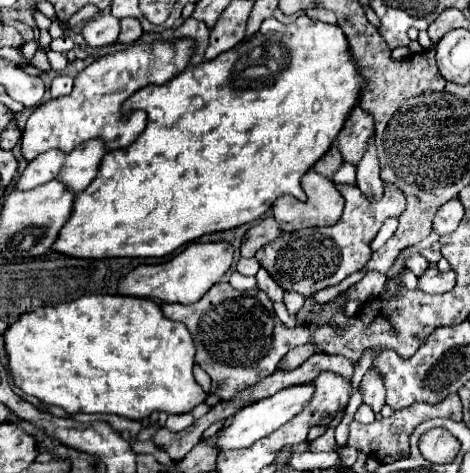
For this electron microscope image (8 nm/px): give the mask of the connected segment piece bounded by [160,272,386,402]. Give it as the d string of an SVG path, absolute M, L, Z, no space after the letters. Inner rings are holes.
M380 272L366 274L358 284L340 292L334 300L326 302L314 324L300 326L300 328L286 328L278 320L272 300L260 288L252 288L252 290L242 292L242 290L232 288L228 282L214 284L210 288L210 292L202 296L202 300L198 300L190 306L162 302L160 310L164 312L166 318L186 324L186 328L190 330L194 344L196 344L196 364L204 372L208 372L208 376L212 378L210 392L216 394L224 402L224 400L232 400L244 388L270 376L276 370L280 358L290 348L296 348L300 344L310 342L312 332L316 332L316 328L320 324L326 324L342 306L346 306L348 300L358 298L362 302L368 302L368 300L376 298L380 294L384 282L386 282L386 276Z

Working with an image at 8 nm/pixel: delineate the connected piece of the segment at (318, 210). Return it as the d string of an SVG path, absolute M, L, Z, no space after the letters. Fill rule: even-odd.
M308 170L302 178L302 188L308 196L306 202L300 202L292 196L280 196L276 204L272 206L274 218L284 232L294 232L294 230L308 228L308 226L332 226L340 220L342 210L344 210L344 198L332 180L328 180L326 176L320 176L316 170Z

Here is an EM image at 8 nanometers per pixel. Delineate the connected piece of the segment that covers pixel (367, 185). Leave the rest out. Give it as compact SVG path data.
M370 140L368 152L356 166L356 178L358 178L358 188L370 202L376 202L376 200L380 200L380 196L384 196L384 182L380 180L380 168L378 168L374 140Z

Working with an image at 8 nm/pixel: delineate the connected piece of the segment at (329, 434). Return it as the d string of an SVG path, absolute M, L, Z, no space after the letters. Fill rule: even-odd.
M344 410L336 415L336 418L329 424L327 432L309 442L308 446L311 452L332 452L336 451L335 428L344 416Z

